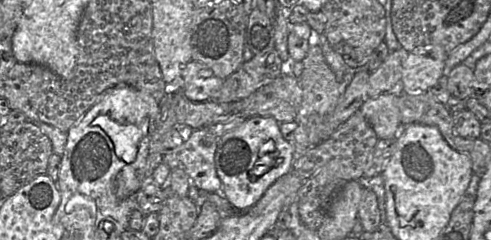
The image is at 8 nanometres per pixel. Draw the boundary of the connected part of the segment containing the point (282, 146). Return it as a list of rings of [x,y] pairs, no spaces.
[[[269,116],[247,118],[217,140],[215,168],[222,182],[222,189],[217,193],[223,195],[234,210],[245,212],[278,178],[290,172],[295,157],[294,148],[282,136],[276,119]]]

